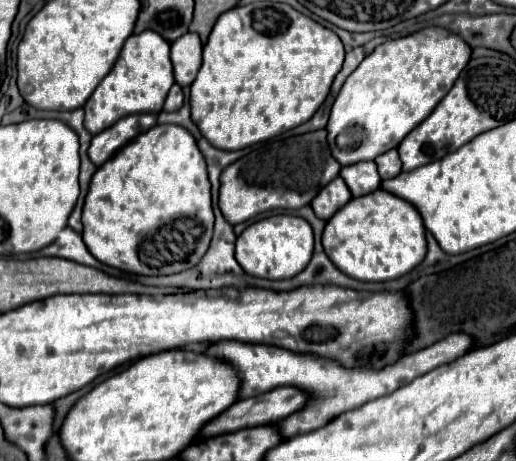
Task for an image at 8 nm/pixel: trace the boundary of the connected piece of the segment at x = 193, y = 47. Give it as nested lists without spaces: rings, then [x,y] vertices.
[[[187,32],[185,36],[181,36],[181,40],[175,40],[171,44],[175,82],[179,86],[189,86],[195,80],[197,70],[201,68],[201,50],[201,40],[193,32]]]

